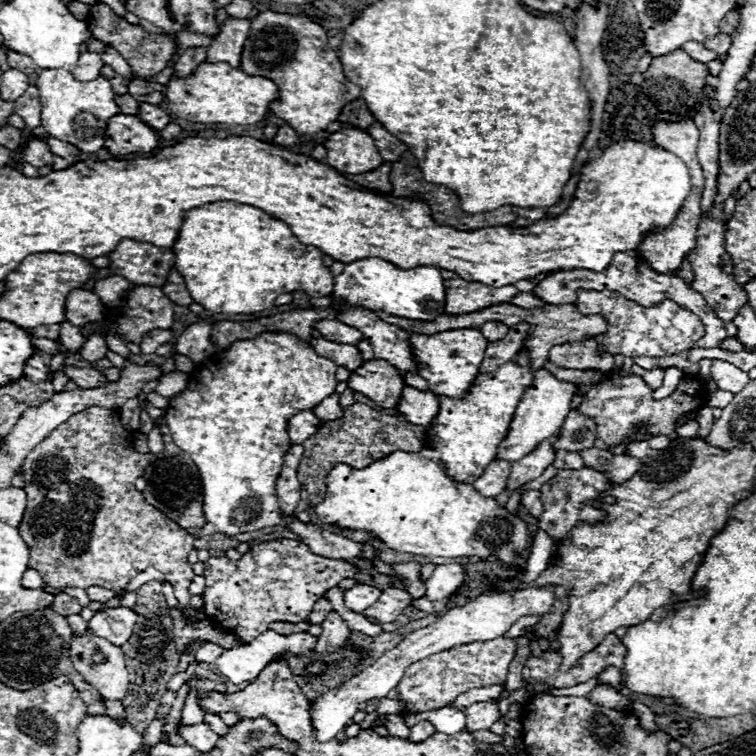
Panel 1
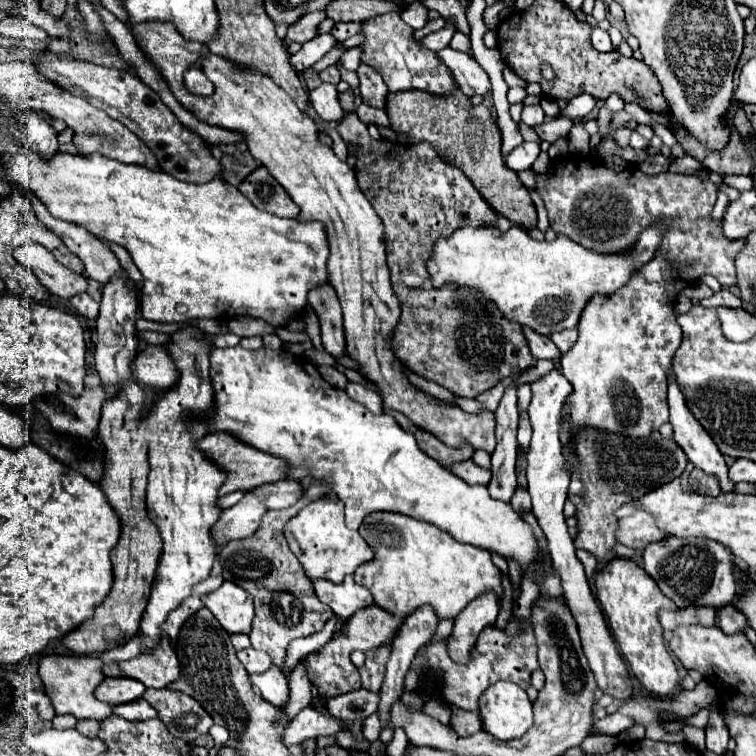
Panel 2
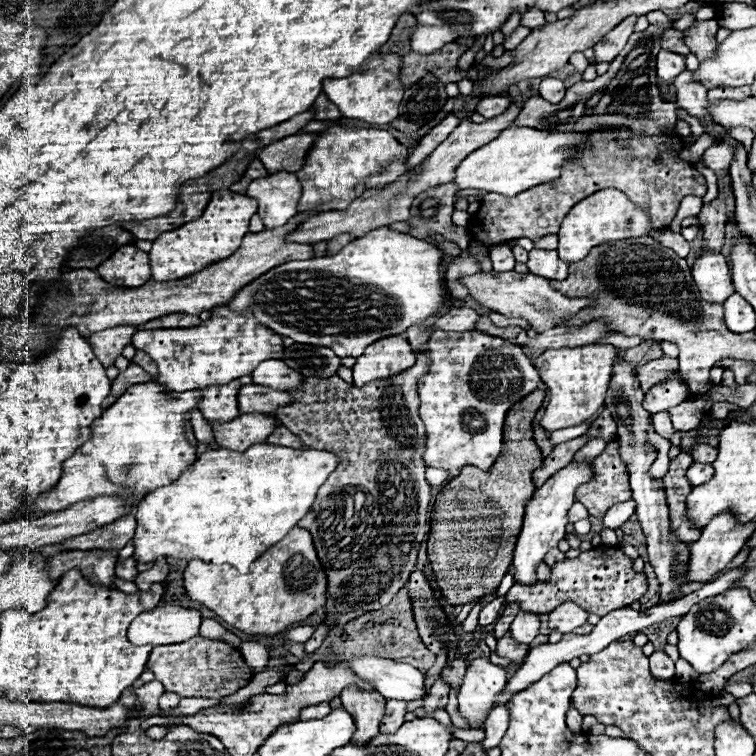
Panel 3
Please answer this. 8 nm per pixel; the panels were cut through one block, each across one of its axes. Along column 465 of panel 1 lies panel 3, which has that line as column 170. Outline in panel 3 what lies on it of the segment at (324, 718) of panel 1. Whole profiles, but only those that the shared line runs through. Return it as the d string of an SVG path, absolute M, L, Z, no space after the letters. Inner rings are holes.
M158 606L142 612L128 628L128 640L136 646L152 644L178 644L198 634L200 612L182 606Z

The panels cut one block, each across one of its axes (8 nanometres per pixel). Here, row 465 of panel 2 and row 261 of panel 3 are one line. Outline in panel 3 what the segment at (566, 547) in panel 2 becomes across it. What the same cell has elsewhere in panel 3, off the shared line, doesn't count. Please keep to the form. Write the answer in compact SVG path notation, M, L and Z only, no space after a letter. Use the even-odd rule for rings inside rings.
M530 250L526 266L530 268L530 274L542 276L546 280L564 280L568 276L568 264L558 258L556 250Z

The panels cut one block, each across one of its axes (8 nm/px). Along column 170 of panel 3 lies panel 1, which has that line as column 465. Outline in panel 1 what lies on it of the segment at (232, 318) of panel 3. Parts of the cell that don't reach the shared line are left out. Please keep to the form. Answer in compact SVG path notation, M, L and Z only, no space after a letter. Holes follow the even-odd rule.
M466 328L466 330L446 330L434 336L410 334L410 344L416 360L420 362L420 376L430 384L432 392L456 398L468 392L474 378L478 376L478 368L484 360L488 340L482 336L480 330Z

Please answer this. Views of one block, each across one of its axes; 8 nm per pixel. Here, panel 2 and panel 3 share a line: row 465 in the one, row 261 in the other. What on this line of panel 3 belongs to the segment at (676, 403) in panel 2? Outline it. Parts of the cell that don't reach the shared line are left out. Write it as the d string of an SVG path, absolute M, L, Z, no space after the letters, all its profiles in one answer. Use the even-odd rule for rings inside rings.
M704 252L698 256L692 264L692 276L706 302L722 304L726 296L734 294L728 264L720 252Z

